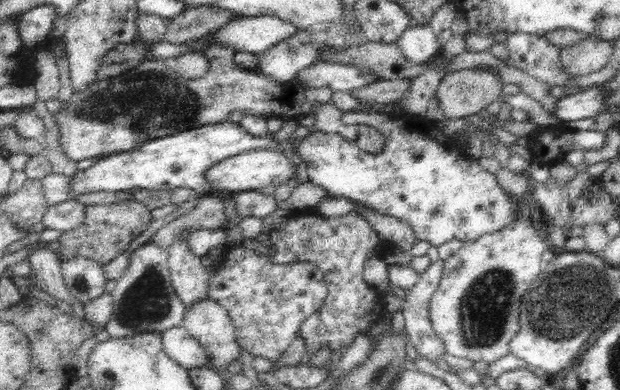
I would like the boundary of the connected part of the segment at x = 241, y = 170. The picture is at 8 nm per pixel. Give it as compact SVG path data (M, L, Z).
M258 149L219 161L206 172L206 179L211 184L213 191L222 189L230 193L245 190L260 191L263 187L271 184L280 186L290 179L296 180L297 169L298 167L292 163L291 157L283 154L283 152Z

